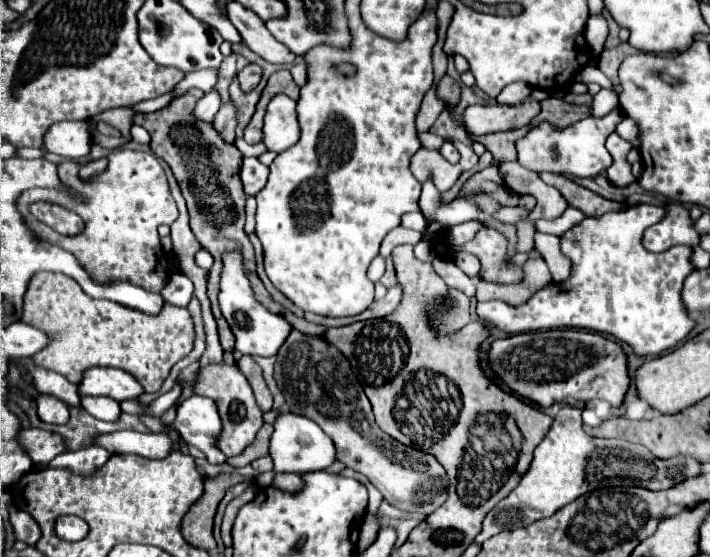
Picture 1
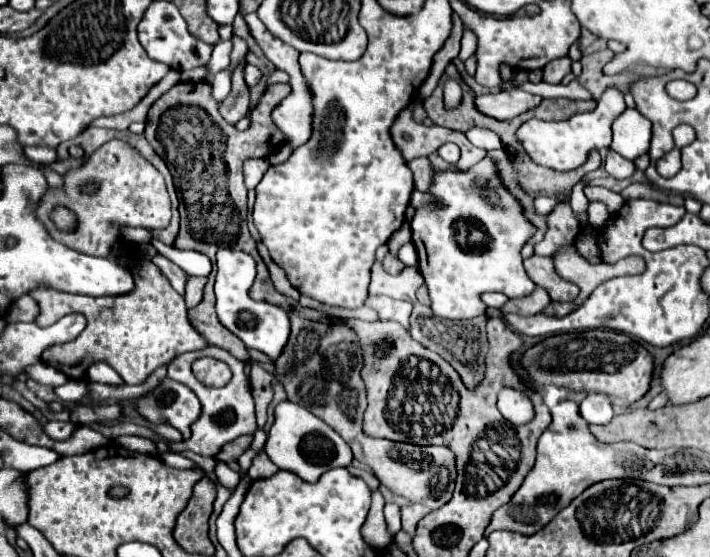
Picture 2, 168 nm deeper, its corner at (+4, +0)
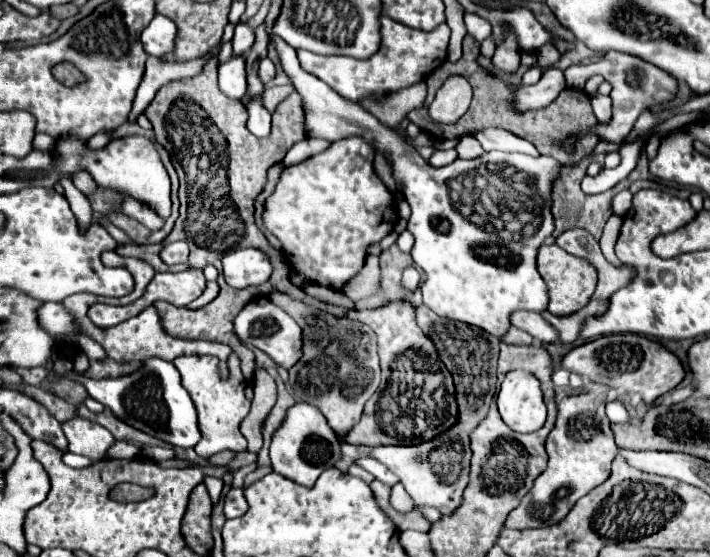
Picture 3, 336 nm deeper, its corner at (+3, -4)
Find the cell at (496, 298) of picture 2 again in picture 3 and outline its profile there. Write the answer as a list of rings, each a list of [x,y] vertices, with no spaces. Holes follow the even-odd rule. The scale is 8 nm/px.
[[[519,310],[512,314],[510,320],[513,326],[530,332],[542,344],[558,342],[556,328],[550,322],[546,322],[546,318],[542,318],[542,314]]]

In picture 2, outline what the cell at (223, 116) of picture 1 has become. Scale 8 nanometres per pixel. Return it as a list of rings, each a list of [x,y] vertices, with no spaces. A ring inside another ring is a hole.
[[[245,62],[235,68],[233,82],[231,82],[231,92],[219,104],[219,112],[229,124],[237,124],[249,110],[249,88],[243,80],[243,66],[245,66]]]

